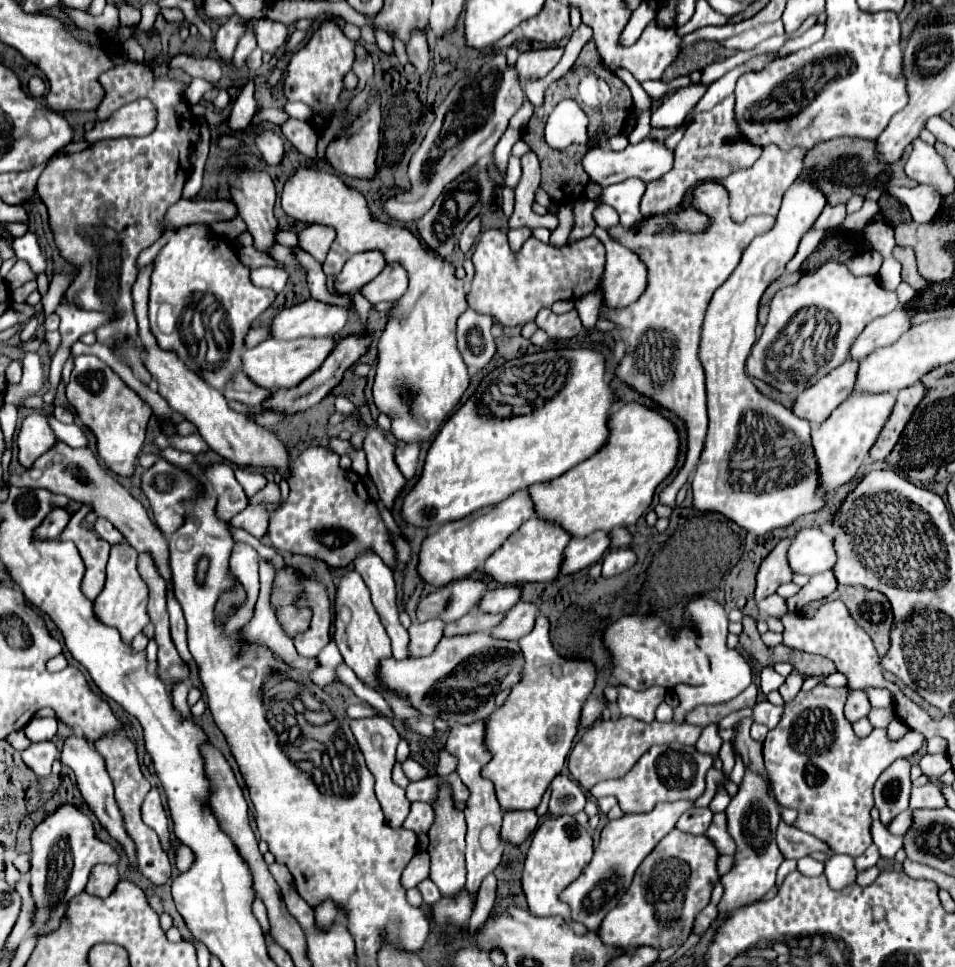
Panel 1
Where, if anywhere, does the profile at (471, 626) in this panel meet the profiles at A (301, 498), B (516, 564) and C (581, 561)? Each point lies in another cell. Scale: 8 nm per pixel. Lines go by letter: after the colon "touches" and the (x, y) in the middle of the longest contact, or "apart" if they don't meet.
A: apart
B: apart
C: apart

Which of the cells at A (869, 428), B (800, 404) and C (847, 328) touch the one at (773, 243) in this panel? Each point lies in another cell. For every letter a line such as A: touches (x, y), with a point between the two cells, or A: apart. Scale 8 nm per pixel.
A: touches (815, 462)
B: touches (801, 418)
C: touches (746, 358)

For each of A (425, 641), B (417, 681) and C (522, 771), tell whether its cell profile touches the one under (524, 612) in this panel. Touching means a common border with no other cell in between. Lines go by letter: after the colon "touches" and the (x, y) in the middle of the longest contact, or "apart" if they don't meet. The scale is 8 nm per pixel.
A: apart
B: touches (500, 638)
C: touches (530, 630)

